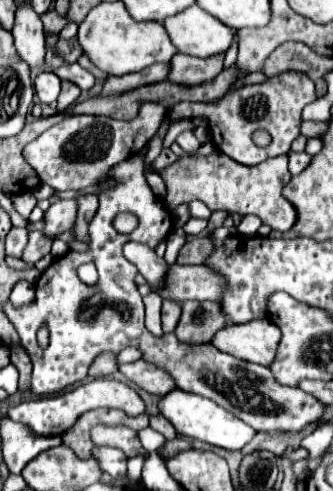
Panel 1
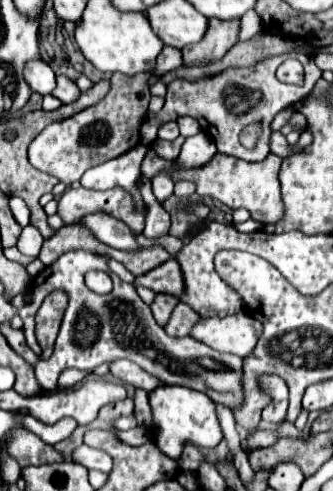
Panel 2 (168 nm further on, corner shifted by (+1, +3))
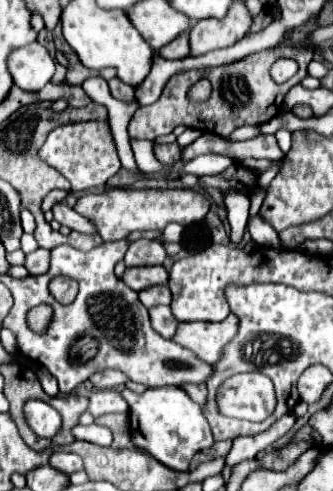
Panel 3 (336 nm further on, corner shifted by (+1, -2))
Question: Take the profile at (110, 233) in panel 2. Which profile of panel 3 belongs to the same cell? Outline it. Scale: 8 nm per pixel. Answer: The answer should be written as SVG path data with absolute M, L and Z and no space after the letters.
M55 204L53 216L61 226L69 226L75 232L81 232L81 234L87 234L87 236L99 234L99 230L95 228L95 224L91 224L91 220L85 220L83 216L79 216L73 208L69 208L65 204Z

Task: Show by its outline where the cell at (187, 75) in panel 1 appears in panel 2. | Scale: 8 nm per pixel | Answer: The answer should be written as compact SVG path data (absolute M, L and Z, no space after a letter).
M209 19L207 33L203 39L195 45L183 47L183 61L217 61L221 59L235 43L239 35L239 19L221 21L221 19Z

